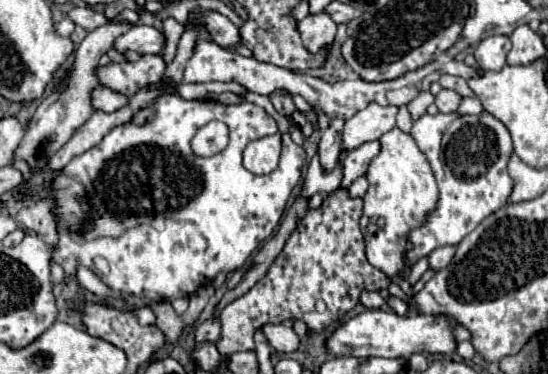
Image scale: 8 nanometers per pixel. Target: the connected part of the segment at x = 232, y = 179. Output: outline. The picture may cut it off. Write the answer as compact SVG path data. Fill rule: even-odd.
M159 95L153 103L153 117L149 121L143 125L125 123L123 127L115 127L103 143L75 157L55 179L59 241L53 251L53 261L59 263L67 275L75 275L77 265L85 265L93 269L111 289L151 301L189 297L201 285L213 281L219 271L233 273L243 267L249 255L267 237L273 235L307 161L305 149L295 145L289 133L283 133L279 167L269 175L253 175L247 171L241 163L241 155L249 139L275 133L279 133L277 121L267 115L263 107L249 101L223 105L207 99L185 101L177 95ZM213 119L223 121L229 127L229 145L213 157L197 157L193 155L189 143L199 129L197 125L207 125ZM95 257L103 257L109 263L107 275L93 267Z

